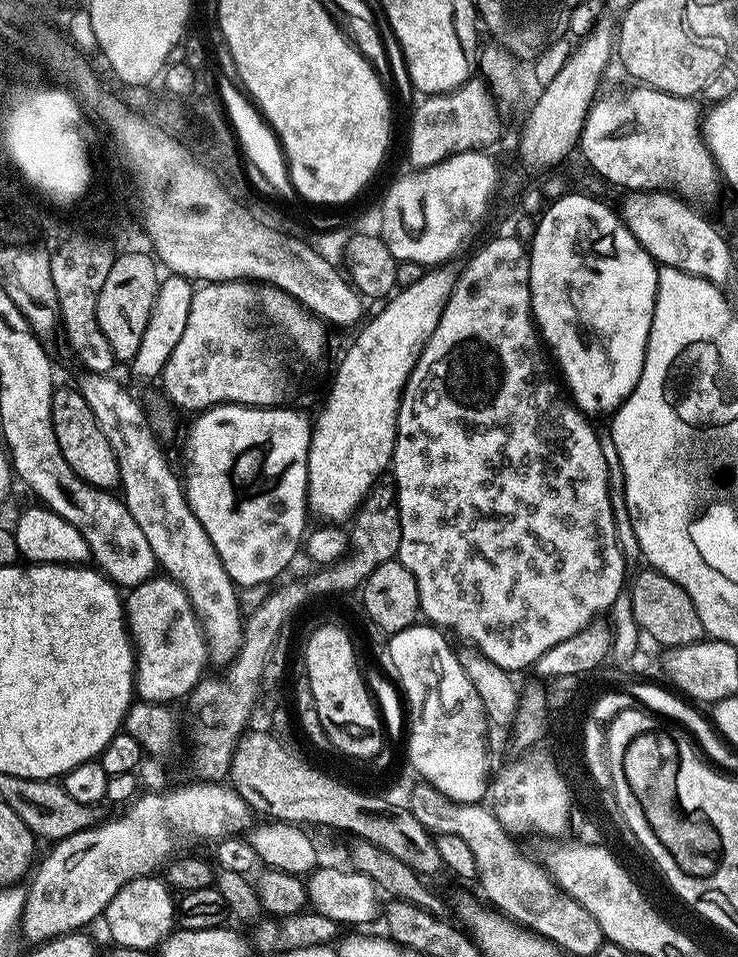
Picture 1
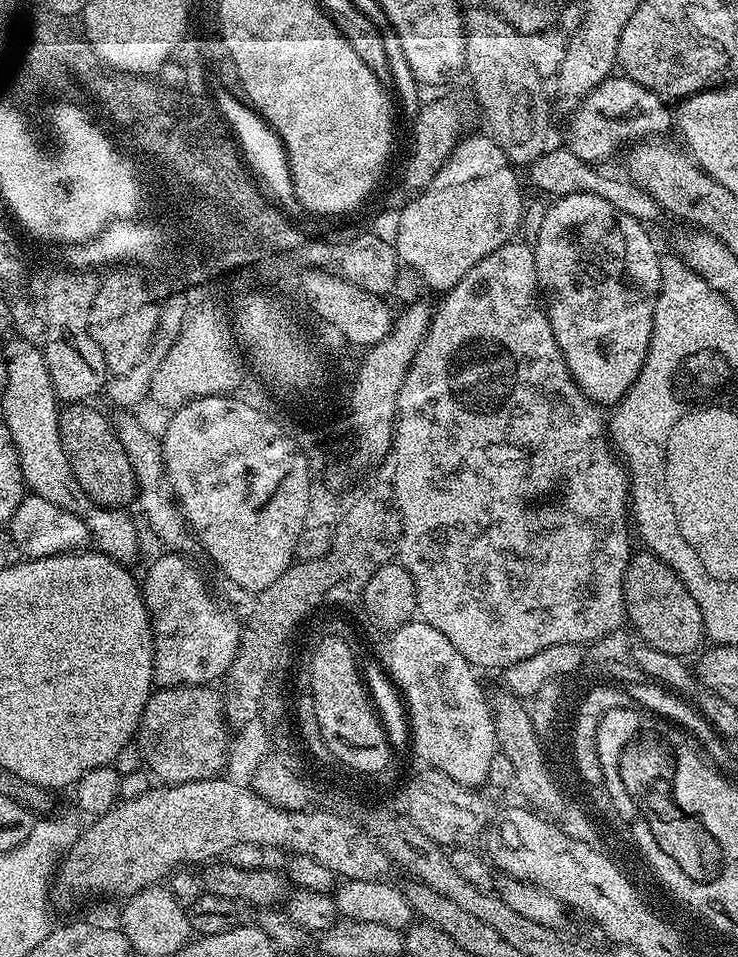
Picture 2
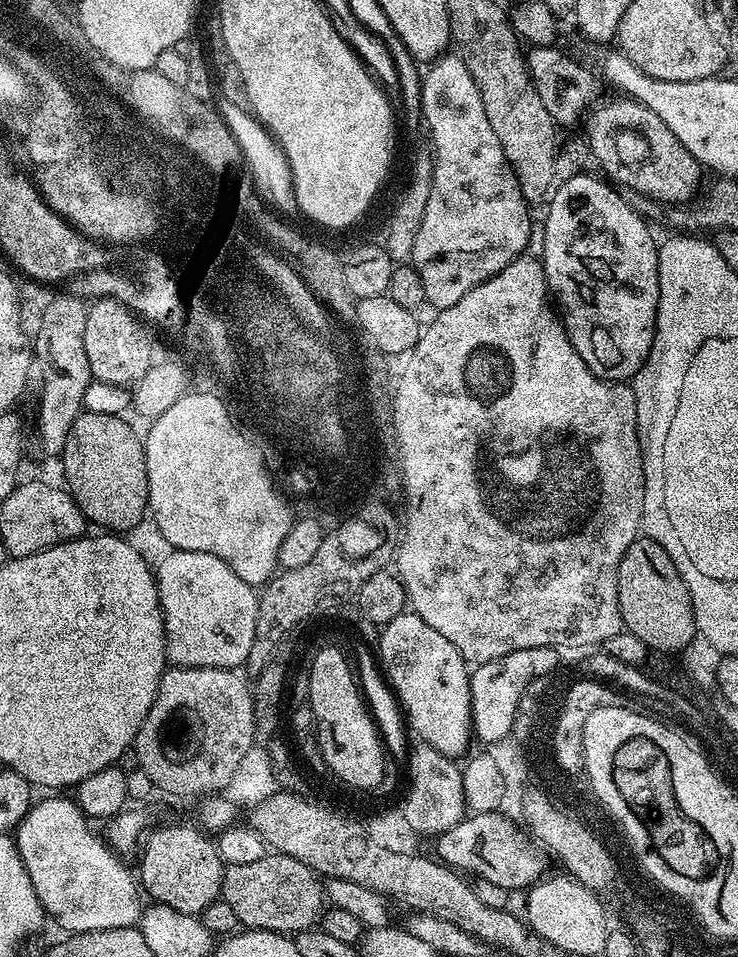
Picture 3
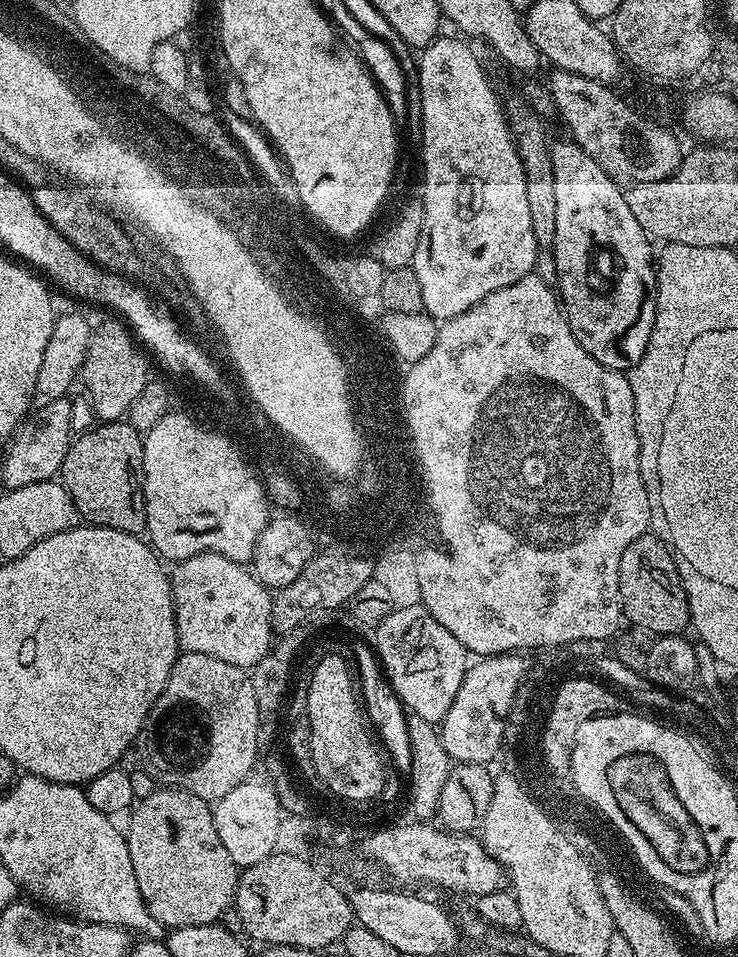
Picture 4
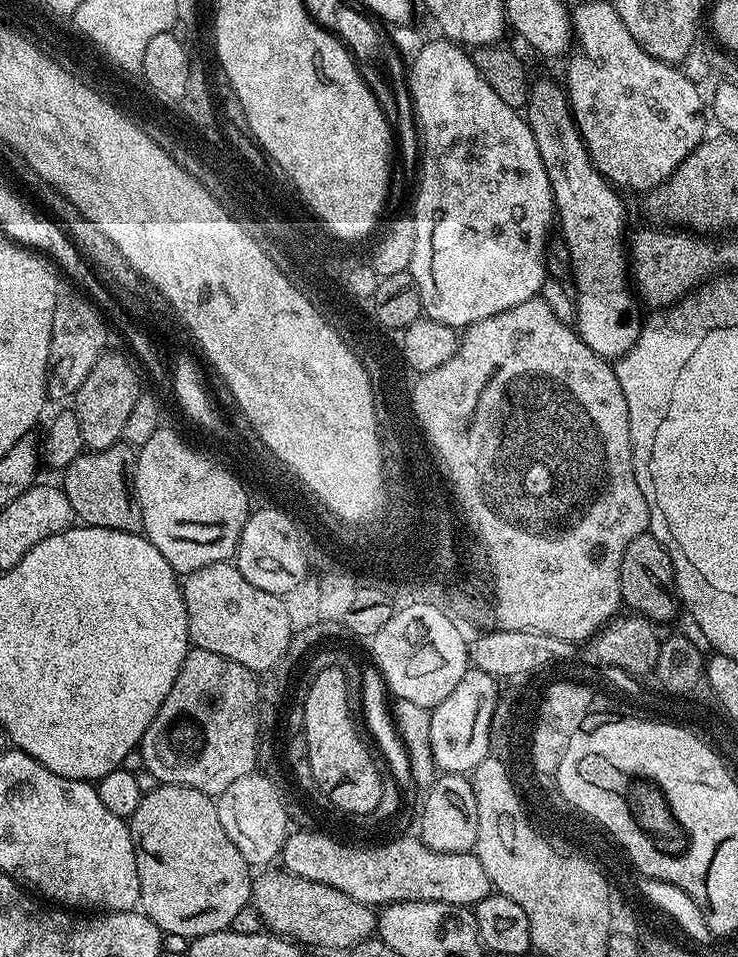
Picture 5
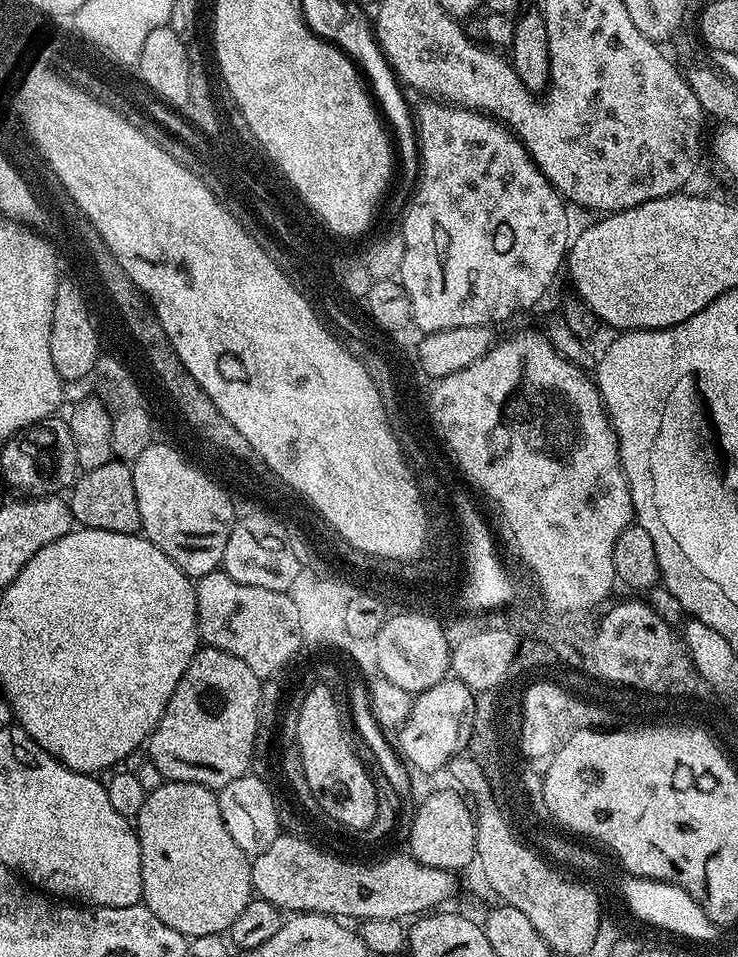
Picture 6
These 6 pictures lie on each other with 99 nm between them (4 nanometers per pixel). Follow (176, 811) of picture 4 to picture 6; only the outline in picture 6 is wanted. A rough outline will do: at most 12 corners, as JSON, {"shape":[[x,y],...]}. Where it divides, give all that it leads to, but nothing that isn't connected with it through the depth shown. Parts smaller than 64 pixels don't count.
{"shape":[[164,782],[134,827],[142,903],[186,938],[227,933],[252,860],[217,793]]}

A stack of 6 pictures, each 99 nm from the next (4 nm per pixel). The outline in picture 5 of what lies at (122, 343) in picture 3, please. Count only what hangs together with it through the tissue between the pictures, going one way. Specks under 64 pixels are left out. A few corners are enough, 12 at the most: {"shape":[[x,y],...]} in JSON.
{"shape":[[99,356],[74,397],[84,448],[117,444],[141,395],[126,357]]}

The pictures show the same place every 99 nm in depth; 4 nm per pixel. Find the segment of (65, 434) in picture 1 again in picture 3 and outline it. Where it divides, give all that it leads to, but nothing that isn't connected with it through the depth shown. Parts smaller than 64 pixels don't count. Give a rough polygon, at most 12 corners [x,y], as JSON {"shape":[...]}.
{"shape":[[81,411],[62,453],[85,521],[128,534],[150,512],[144,441]]}

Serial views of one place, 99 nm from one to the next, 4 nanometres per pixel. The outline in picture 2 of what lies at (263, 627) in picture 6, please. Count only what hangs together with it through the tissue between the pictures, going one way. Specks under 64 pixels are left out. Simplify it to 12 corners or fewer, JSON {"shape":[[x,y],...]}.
{"shape":[[180,554],[148,568],[157,685],[228,672],[242,620]]}

